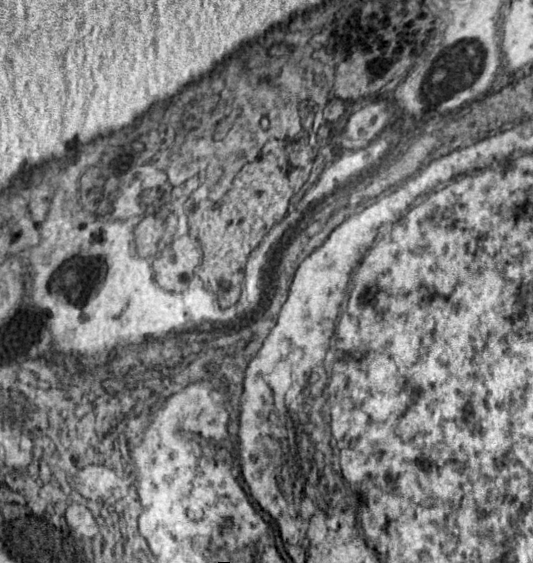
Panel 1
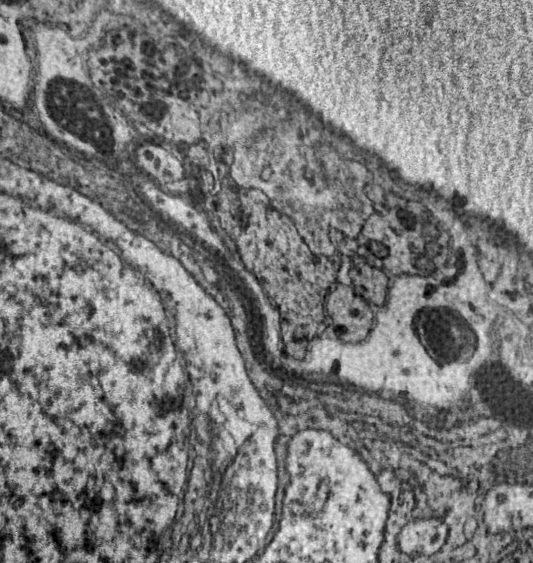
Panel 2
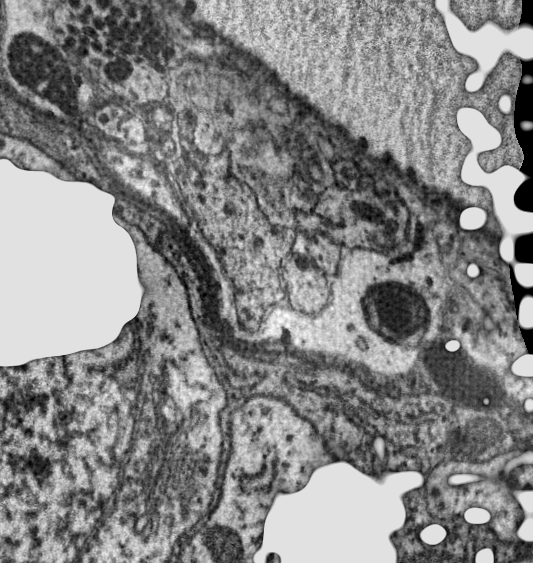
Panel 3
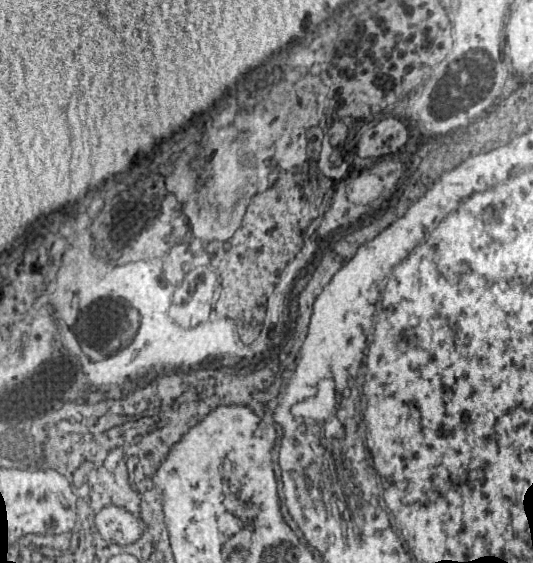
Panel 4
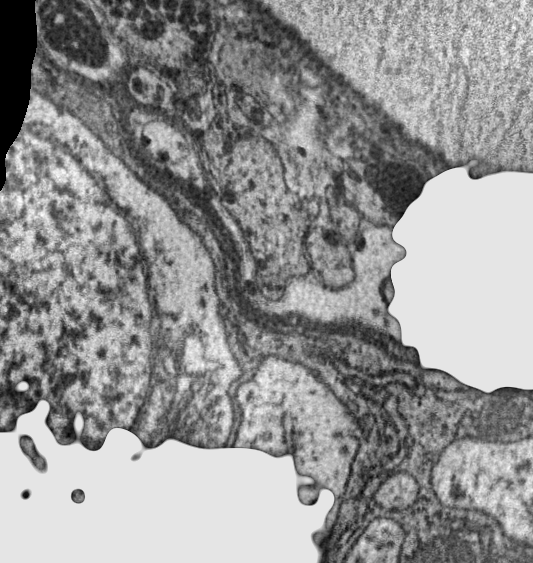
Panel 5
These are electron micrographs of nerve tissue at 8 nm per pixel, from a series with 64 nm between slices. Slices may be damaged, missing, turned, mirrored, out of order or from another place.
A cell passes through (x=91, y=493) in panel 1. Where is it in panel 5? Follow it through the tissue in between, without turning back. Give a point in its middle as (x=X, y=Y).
(x=399, y=491)

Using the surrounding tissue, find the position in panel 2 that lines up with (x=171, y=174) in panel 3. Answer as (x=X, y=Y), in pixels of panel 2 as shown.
(x=210, y=207)

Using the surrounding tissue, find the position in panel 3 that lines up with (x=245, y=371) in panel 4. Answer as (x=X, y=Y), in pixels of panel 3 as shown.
(x=254, y=355)

